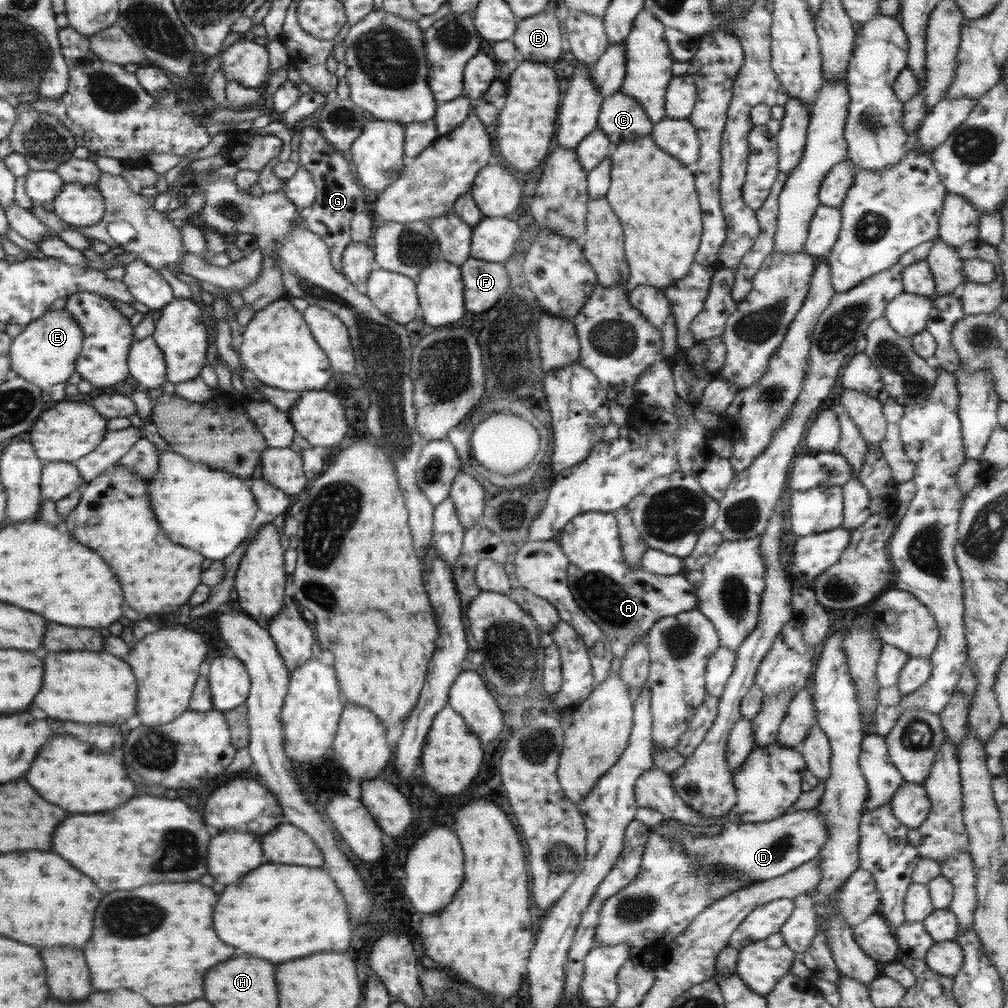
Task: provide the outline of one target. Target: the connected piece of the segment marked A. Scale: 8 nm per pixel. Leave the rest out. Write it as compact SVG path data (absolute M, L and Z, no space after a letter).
M584 512L575 516L564 525L556 536L564 555L568 558L568 586L574 595L578 606L595 622L600 630L606 634L612 646L613 656L618 660L624 658L628 648L634 646L634 640L645 639L644 634L660 618L674 616L680 612L698 608L694 586L688 582L683 573L675 575L660 575L648 572L640 565L628 565L625 562L619 539L618 522L614 512Z

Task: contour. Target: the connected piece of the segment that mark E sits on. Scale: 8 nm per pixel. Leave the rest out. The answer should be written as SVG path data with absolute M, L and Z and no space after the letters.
M52 310L41 318L32 320L24 326L24 331L16 338L10 348L10 367L18 375L38 385L42 390L48 390L53 384L66 382L76 371L76 360L84 345L82 325L74 319L70 311Z

